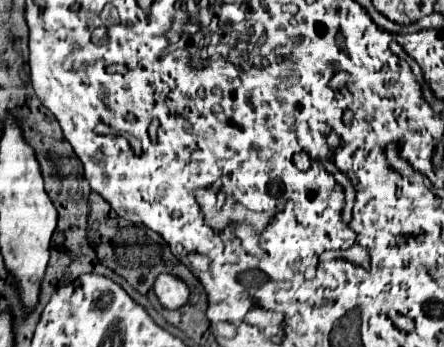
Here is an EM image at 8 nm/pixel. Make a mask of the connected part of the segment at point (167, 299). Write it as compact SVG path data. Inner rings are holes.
M165 273L155 279L153 291L155 291L155 297L159 299L159 303L165 309L179 309L189 299L187 285L181 279L177 279L173 275L165 275Z

